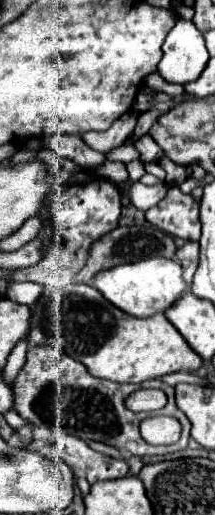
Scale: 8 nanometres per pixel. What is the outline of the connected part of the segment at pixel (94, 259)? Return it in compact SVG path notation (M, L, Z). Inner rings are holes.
M130 225L130 227L116 227L112 233L96 239L92 243L92 249L88 253L88 259L86 259L86 265L82 267L82 271L78 273L76 277L76 283L88 283L92 285L92 277L96 277L96 273L104 271L104 269L112 269L116 265L122 265L122 263L130 263L130 261L140 261L140 259L146 259L148 255L156 257L174 257L176 255L176 245L174 245L174 239L172 235L156 229L156 227L150 227L150 237L148 237L148 229L146 227L138 227L138 225Z

